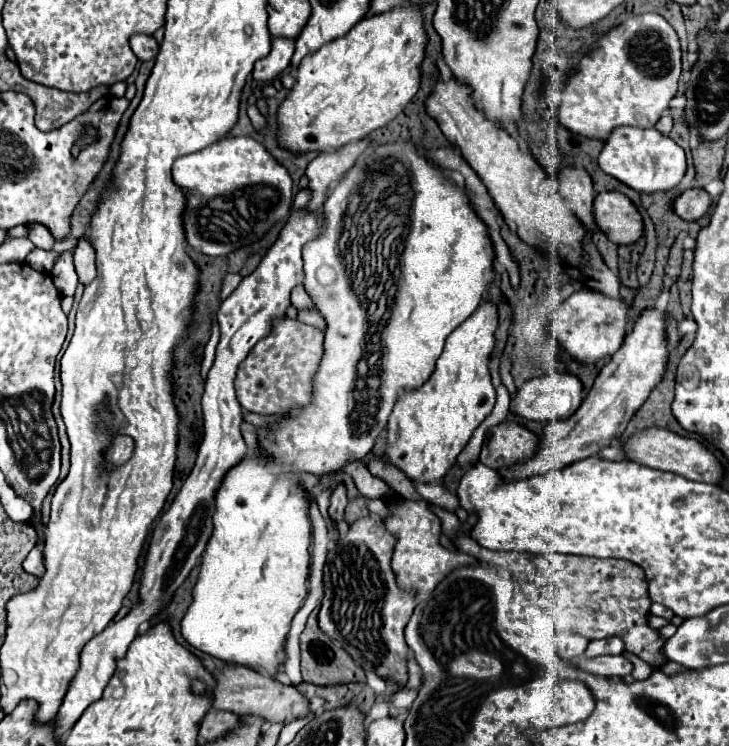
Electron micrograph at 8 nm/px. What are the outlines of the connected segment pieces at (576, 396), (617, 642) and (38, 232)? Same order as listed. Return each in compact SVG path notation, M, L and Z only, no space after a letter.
M549 373L545 377L535 377L527 381L511 399L511 411L517 417L529 419L529 421L561 421L571 417L583 401L583 387L581 381L575 375L567 373Z
M605 637L589 641L589 647L585 651L585 657L597 657L597 655L621 655L623 651L623 639L621 637Z
M33 225L31 233L29 233L29 239L31 239L39 249L45 249L45 251L51 251L53 245L55 245L55 237L51 235L51 231L49 231L45 225Z

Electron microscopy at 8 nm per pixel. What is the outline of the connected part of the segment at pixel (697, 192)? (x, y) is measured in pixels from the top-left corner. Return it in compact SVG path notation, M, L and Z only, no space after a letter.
M687 189L681 197L675 199L675 213L685 221L697 221L711 207L711 195L705 189Z

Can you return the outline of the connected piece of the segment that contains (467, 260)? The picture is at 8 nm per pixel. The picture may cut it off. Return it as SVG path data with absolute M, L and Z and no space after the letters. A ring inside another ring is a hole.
M391 143L391 145L381 145L377 147L367 159L365 163L357 163L353 165L345 179L331 191L331 195L327 197L327 203L323 205L323 213L327 219L327 227L323 231L321 237L317 237L315 241L309 241L303 247L303 261L305 261L305 289L307 293L313 297L317 309L321 311L321 315L327 321L327 329L325 329L325 355L321 359L321 367L317 371L315 377L315 395L311 405L307 405L305 409L291 409L287 411L287 419L281 421L275 429L271 429L267 433L267 439L271 443L265 443L265 439L261 439L261 459L243 459L239 465L235 465L223 479L223 485L217 491L215 497L215 515L213 515L213 535L207 543L207 549L203 553L201 559L201 571L199 571L199 579L193 587L193 603L187 609L183 621L181 621L181 633L183 637L199 651L209 653L217 659L223 659L227 663L239 663L239 665L247 665L251 669L261 669L263 673L267 673L269 677L275 677L275 673L279 671L279 667L283 665L283 659L279 657L279 651L283 649L283 641L289 633L289 625L293 615L299 611L299 607L303 605L303 599L307 597L307 573L309 573L309 545L311 545L311 521L307 515L309 503L305 499L305 485L301 481L303 473L311 473L311 475L325 475L331 471L341 469L347 461L351 459L363 459L375 439L379 437L379 433L383 431L383 427L387 425L387 417L399 397L401 389L415 389L419 385L423 385L423 381L427 381L435 369L435 361L439 359L445 339L447 335L463 323L463 319L467 319L479 305L483 291L485 291L485 271L489 269L489 265L493 263L493 253L487 251L489 245L489 233L487 227L483 225L483 221L475 215L475 211L469 205L471 195L465 187L459 187L457 183L453 183L451 179L443 177L443 173L431 165L421 153L417 153L411 145L407 143ZM373 335L379 335L379 343L373 343Z

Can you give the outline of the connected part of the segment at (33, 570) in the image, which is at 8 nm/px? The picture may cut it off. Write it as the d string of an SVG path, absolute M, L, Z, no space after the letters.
M39 543L31 549L27 559L23 561L23 569L31 575L37 575L37 577L43 575L43 543Z

